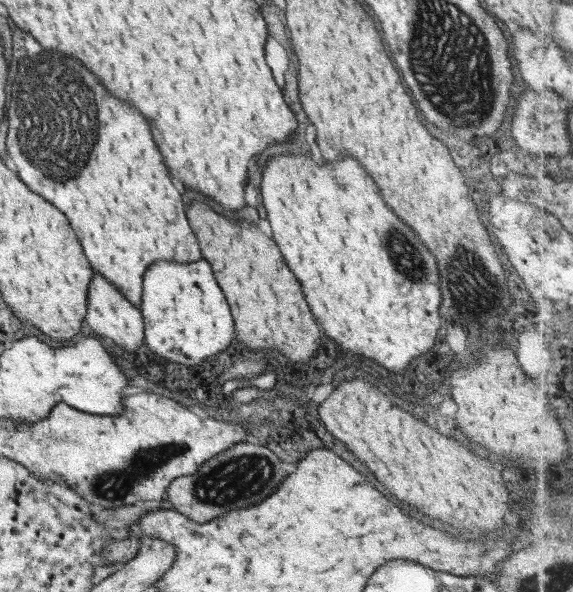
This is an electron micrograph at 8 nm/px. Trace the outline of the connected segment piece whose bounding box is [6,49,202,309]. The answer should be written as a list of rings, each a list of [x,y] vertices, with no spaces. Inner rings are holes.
[[[42,49],[34,57],[22,58],[19,64],[10,90],[6,140],[6,150],[18,168],[18,178],[30,191],[64,212],[93,271],[98,270],[141,309],[143,276],[152,262],[170,260],[186,264],[202,258],[198,240],[186,222],[182,198],[170,180],[168,168],[162,164],[162,154],[152,140],[150,126],[136,108],[116,100],[90,70],[62,52]]]

